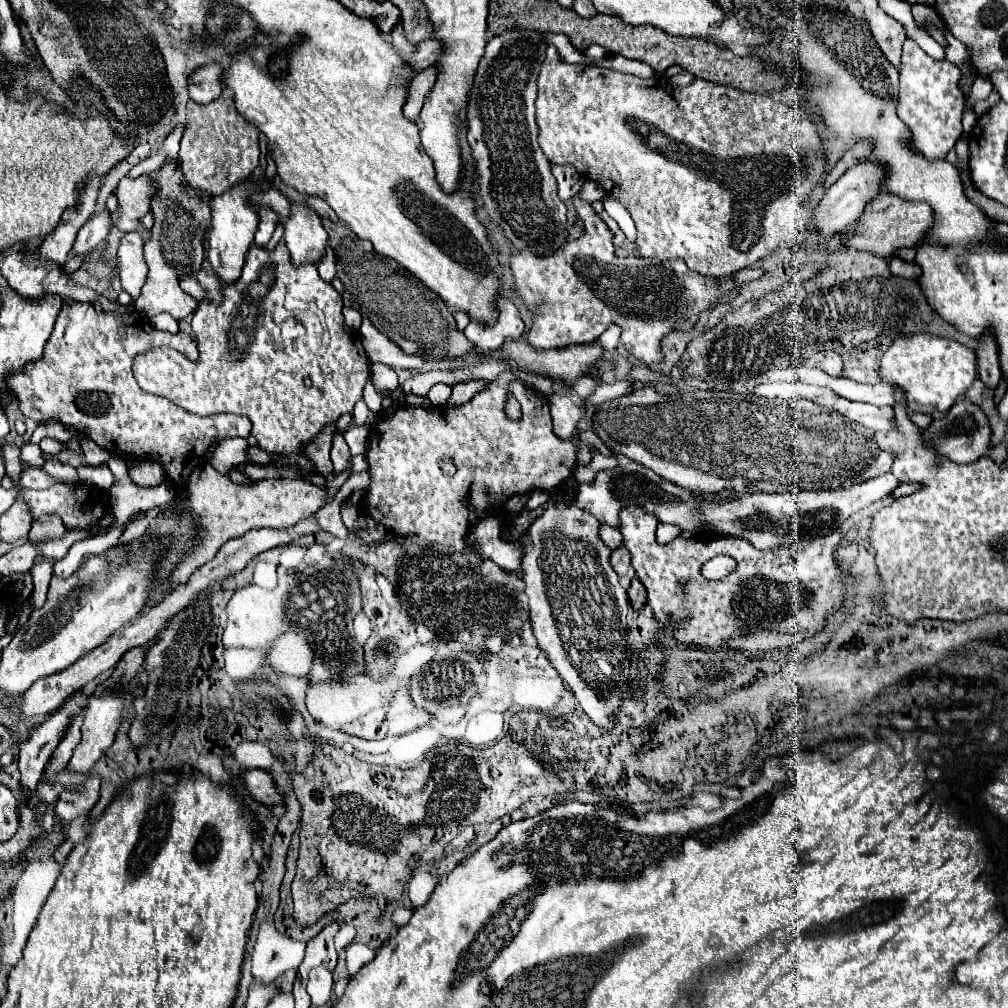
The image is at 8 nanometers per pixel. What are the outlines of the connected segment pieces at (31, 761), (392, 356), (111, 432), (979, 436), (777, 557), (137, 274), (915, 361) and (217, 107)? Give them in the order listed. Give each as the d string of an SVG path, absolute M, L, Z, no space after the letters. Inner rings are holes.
M80 689L80 693L72 693L72 697L68 697L68 699L64 701L64 705L60 705L60 707L50 715L50 719L46 719L44 723L34 725L34 729L30 731L30 735L28 735L26 741L20 741L20 745L18 745L18 747L20 747L18 763L20 763L22 785L24 785L26 793L30 793L30 791L36 789L36 785L38 785L42 773L44 773L44 767L46 767L48 759L52 757L56 745L58 745L60 739L64 737L64 733L66 733L66 729L70 727L72 719L74 719L76 715L82 715L82 713L86 711L86 707L88 707L88 695L84 695L82 689Z
M364 315L364 323L360 329L360 338L369 361L376 363L386 363L388 367L398 367L398 369L418 369L422 367L424 359L428 355L408 355L400 347L382 334L370 323L368 315Z
M66 303L62 311L58 313L58 319L54 323L54 331L48 337L48 343L44 347L44 353L38 361L28 361L24 369L6 373L6 385L12 391L12 395L20 401L20 411L26 419L44 423L44 421L60 421L72 429L76 429L80 435L86 435L94 439L104 449L112 451L114 455L122 459L134 459L134 461L160 461L166 467L166 475L172 479L174 485L186 485L188 477L194 471L194 459L196 465L202 457L208 457L208 447L216 439L224 437L248 437L250 435L250 421L244 415L208 415L200 417L194 413L188 413L186 409L180 409L176 403L144 393L140 385L136 383L132 375L132 359L138 353L144 353L144 347L174 347L180 353L184 353L188 359L198 359L196 341L188 333L166 333L158 331L150 325L148 317L144 317L138 311L132 313L112 313L112 311L96 311L92 303Z
M960 399L946 413L944 419L932 421L932 425L924 431L924 439L934 443L936 451L944 453L954 463L972 463L972 461L980 459L982 455L986 455L990 449L990 437L992 437L992 429L990 429L988 417L984 415L984 411L978 405L974 405L968 399Z
M630 505L620 513L622 525L620 533L624 535L624 547L632 553L632 565L636 569L638 579L644 583L648 591L650 607L660 623L668 623L672 615L678 625L674 627L674 635L678 643L684 645L700 645L702 649L742 649L746 657L758 657L770 649L792 649L796 643L804 639L812 639L814 633L824 629L826 617L842 603L842 579L844 569L832 561L832 553L838 547L840 533L828 533L814 539L802 539L792 543L790 547L780 547L776 551L758 551L748 541L736 537L704 537L702 539L674 539L666 545L656 541L656 525L658 519L644 509ZM728 555L736 561L736 569L720 581L710 581L700 575L700 567L716 557Z
M132 231L122 237L120 249L118 249L122 289L128 291L132 295L132 299L136 299L140 295L140 287L144 285L146 273L148 273L148 265L144 261L142 247L144 247L144 241L142 241L140 233Z
M928 333L898 337L882 359L880 379L900 387L908 397L910 409L918 413L946 413L976 379L976 355L958 341Z
M228 93L208 105L194 103L192 99L186 103L186 127L178 161L188 185L206 193L224 193L258 167L258 157L258 129L238 113Z

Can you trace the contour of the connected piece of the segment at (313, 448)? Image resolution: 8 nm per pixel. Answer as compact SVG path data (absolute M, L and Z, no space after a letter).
M328 423L324 427L324 433L320 433L320 437L312 441L312 445L308 445L308 461L312 459L316 465L316 471L324 477L328 477L328 473L334 471L332 461L330 461L330 447L332 447L334 433L336 433L336 423Z

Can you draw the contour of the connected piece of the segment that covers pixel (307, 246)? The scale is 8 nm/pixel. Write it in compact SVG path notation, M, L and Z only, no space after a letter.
M304 199L292 201L292 217L288 217L284 223L284 241L290 249L294 265L306 261L318 263L324 255L328 233L320 215L316 215L316 211Z

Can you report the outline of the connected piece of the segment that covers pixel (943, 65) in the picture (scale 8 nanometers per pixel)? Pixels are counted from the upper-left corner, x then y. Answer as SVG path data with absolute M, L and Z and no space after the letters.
M914 41L904 43L900 65L900 95L896 101L898 117L910 127L916 149L932 159L942 159L962 133L964 95L958 87L960 69L950 61L934 61Z

